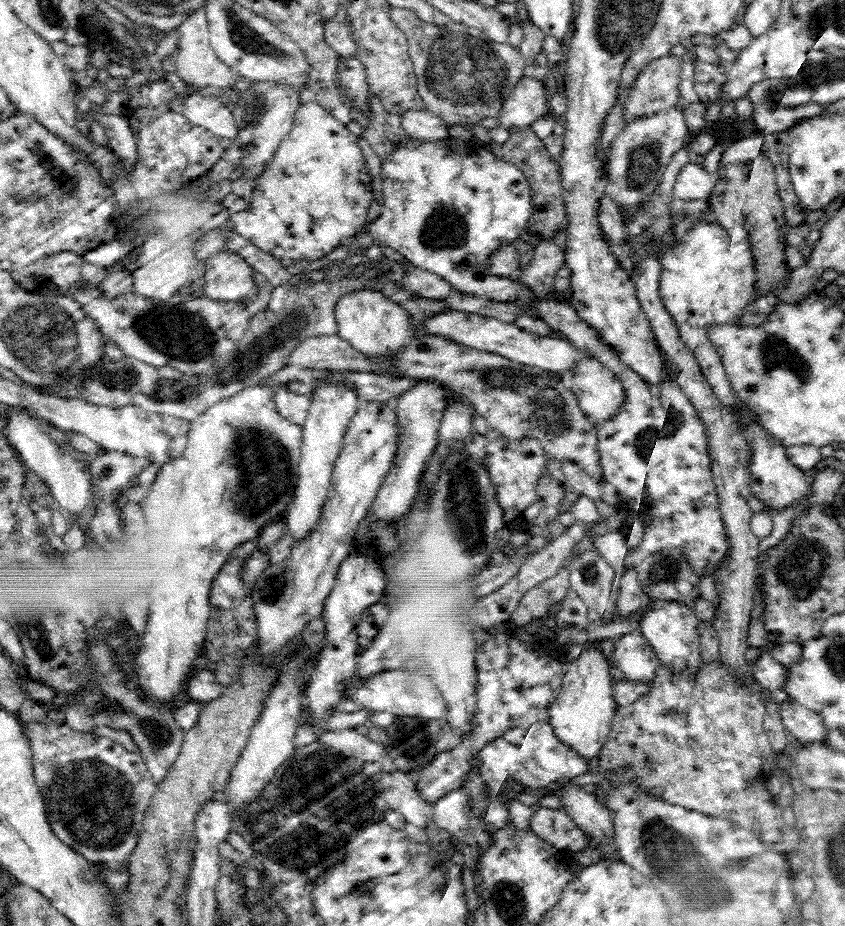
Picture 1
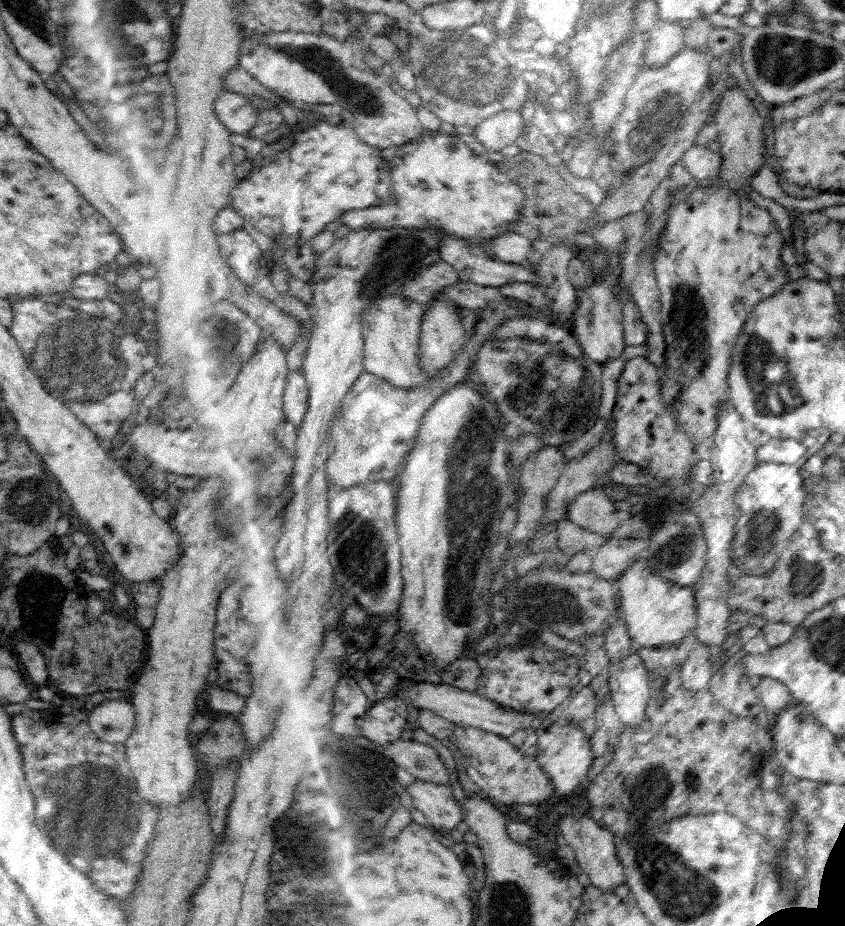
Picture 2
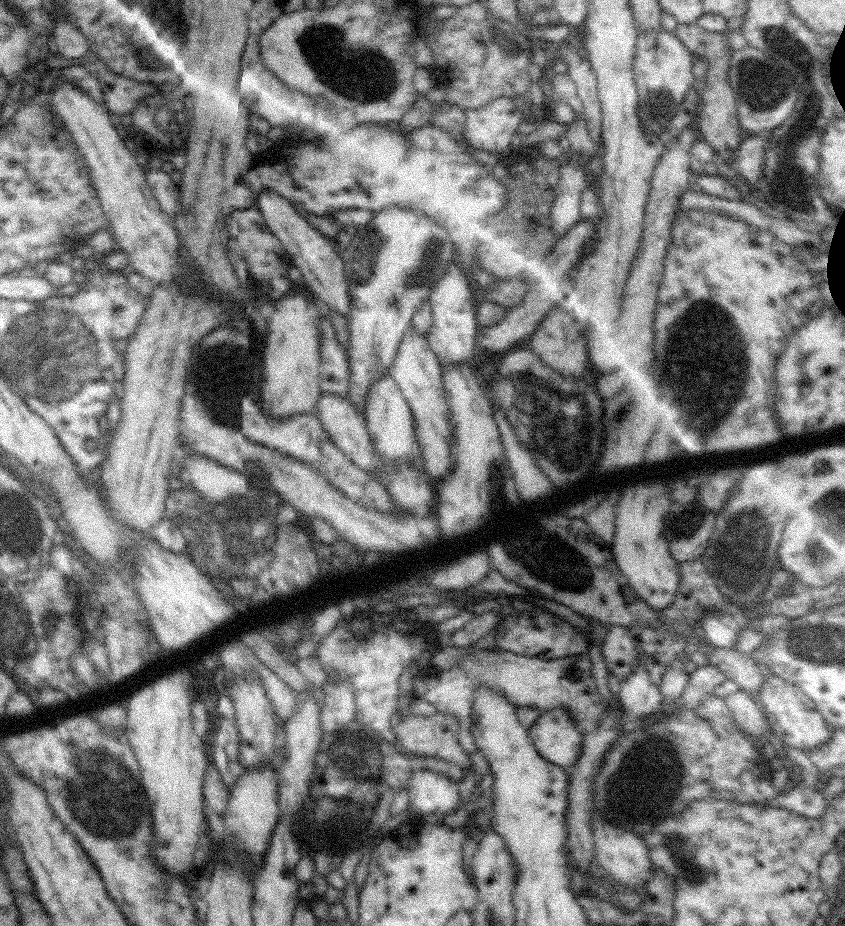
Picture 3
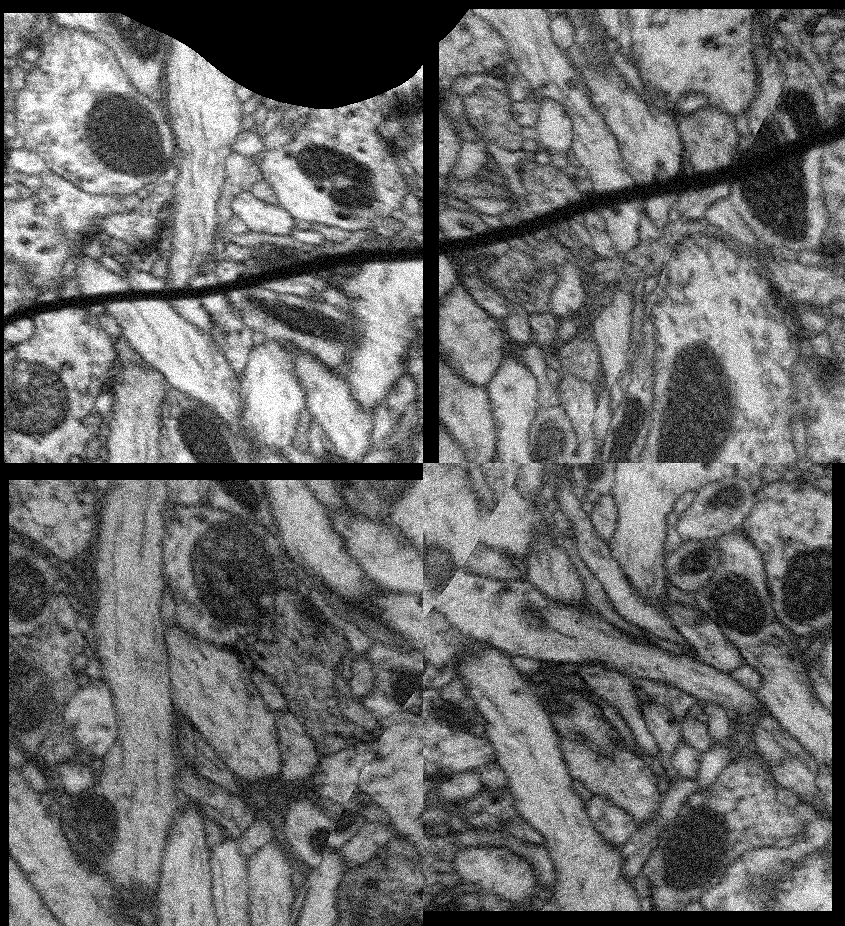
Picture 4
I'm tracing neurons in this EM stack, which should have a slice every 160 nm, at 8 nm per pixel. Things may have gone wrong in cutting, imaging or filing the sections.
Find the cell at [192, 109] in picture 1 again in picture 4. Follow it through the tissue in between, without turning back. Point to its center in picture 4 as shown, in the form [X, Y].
[263, 217]

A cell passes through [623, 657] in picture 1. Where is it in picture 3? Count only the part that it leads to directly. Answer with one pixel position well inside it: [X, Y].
[640, 696]

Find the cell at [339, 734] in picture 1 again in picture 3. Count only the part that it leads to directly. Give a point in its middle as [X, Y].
[438, 735]

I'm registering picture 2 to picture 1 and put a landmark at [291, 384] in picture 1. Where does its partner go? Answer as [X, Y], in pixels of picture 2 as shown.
[291, 368]

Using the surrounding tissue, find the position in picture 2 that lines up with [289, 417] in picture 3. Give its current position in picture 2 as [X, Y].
[263, 412]

